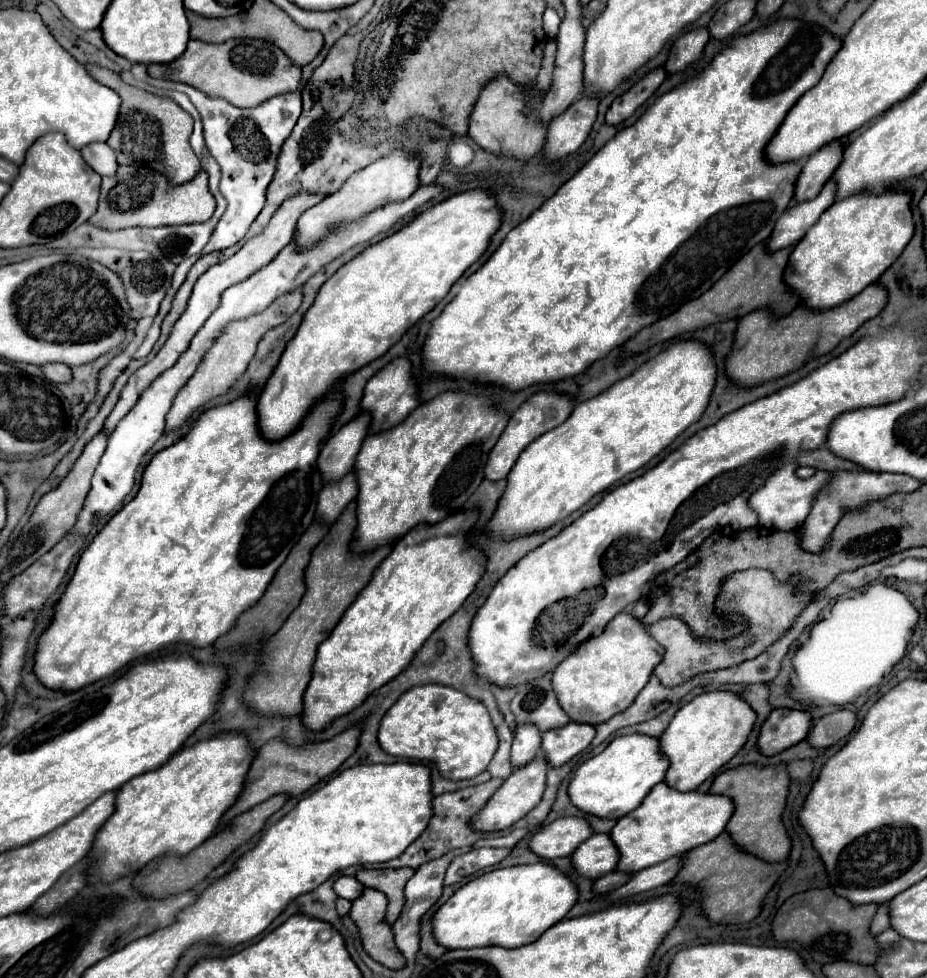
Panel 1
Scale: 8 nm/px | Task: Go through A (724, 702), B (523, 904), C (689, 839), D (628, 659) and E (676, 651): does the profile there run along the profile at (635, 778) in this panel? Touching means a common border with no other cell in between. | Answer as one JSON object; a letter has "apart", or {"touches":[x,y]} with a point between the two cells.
{"A":{"touches":[666,757]},"B":"apart","C":{"touches":[641,801]},"D":"apart","E":"apart"}

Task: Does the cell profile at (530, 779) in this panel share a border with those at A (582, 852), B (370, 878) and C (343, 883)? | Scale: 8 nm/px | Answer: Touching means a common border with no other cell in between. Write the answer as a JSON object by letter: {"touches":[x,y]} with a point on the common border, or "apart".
{"A":"apart","B":"apart","C":"apart"}

